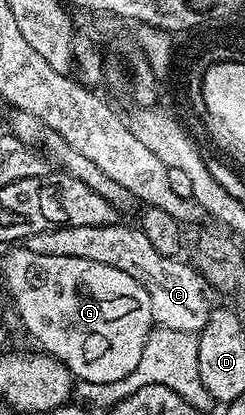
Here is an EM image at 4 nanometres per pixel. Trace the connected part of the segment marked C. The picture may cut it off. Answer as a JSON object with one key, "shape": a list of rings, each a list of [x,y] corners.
{"shape":[[[116,224],[114,226],[90,226],[82,228],[69,228],[68,226],[58,226],[45,232],[37,232],[25,240],[28,250],[39,252],[41,256],[73,256],[81,260],[97,260],[97,264],[109,264],[109,268],[118,268],[119,271],[133,276],[149,292],[149,304],[151,305],[152,319],[159,326],[173,328],[177,332],[189,332],[198,335],[200,330],[205,328],[213,309],[213,303],[207,299],[209,295],[208,287],[203,278],[196,272],[194,266],[179,258],[170,258],[161,256],[153,244],[149,244],[149,239],[145,232],[136,228],[134,225],[123,226]]]}

